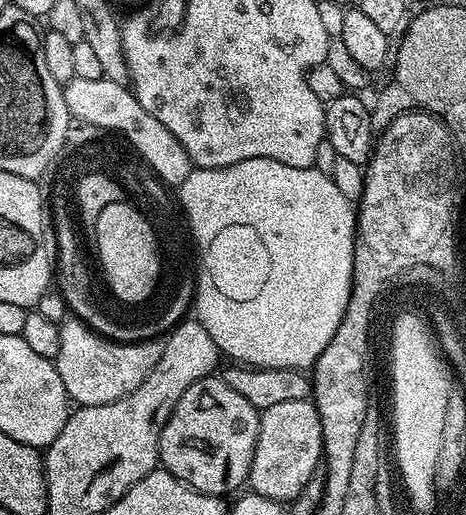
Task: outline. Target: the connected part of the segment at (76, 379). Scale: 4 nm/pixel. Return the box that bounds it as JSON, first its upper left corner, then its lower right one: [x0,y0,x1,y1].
[55,317,162,407]

